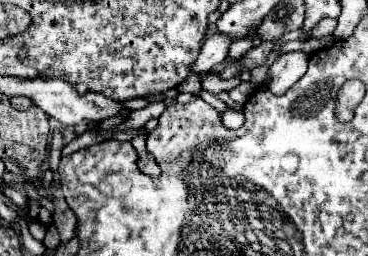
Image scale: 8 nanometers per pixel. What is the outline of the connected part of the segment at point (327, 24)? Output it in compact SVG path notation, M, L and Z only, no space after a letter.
M323 19L323 21L321 21L321 25L319 25L319 27L315 27L313 35L315 35L315 37L323 37L323 35L333 35L335 27L337 27L337 19Z

